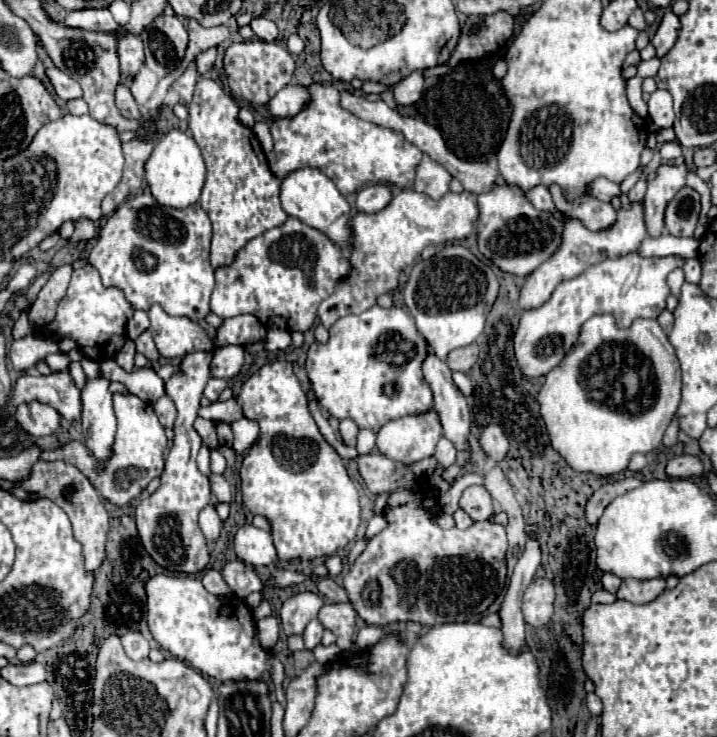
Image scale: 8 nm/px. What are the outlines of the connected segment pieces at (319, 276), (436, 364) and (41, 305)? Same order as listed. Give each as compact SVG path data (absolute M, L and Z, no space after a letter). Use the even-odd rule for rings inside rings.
M289 217L281 227L273 227L251 239L237 251L231 265L215 269L215 289L211 311L221 319L237 315L257 315L263 325L277 325L305 333L315 325L319 303L329 297L347 275L349 261L325 233Z
M431 349L423 363L423 375L433 391L435 411L439 413L443 435L449 441L453 441L457 449L465 449L471 427L471 413L467 401L459 387L453 383L449 367L441 359L437 359L437 355L433 355Z
M63 265L63 267L55 269L51 273L49 281L41 289L37 301L33 303L33 307L29 311L29 325L31 325L31 329L45 327L45 325L49 325L55 319L57 305L65 297L65 291L67 291L71 273L73 273L73 267L71 265Z

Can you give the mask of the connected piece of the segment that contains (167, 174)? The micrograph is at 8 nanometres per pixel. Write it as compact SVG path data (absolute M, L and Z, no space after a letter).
M171 129L153 149L151 157L145 163L145 179L149 183L149 189L157 203L165 207L175 207L183 209L199 201L203 181L205 181L205 163L201 157L201 149L197 147L195 139L181 131L181 129Z

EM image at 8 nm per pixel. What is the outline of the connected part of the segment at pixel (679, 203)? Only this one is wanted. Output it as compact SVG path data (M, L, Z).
M683 187L665 211L665 227L675 237L693 237L701 213L701 197L695 189Z

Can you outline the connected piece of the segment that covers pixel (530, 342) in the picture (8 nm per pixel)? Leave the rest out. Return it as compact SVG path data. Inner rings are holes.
M629 253L625 257L605 259L589 267L579 277L559 283L547 303L521 315L517 331L513 333L517 367L521 367L521 373L529 379L547 375L571 349L581 325L597 313L613 313L619 327L629 327L631 321L637 317L657 319L659 313L665 309L665 299L669 295L667 273L681 265L683 261L679 257L657 259Z

